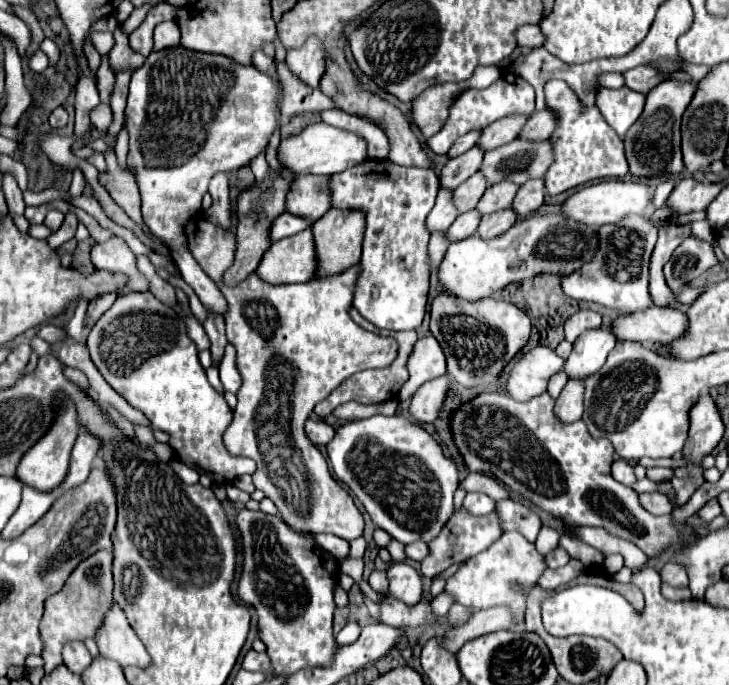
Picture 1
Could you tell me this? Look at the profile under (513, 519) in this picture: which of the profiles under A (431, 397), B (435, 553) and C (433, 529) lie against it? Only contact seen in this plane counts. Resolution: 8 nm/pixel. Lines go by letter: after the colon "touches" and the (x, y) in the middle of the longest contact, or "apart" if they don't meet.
A: apart
B: touches (499, 519)
C: apart

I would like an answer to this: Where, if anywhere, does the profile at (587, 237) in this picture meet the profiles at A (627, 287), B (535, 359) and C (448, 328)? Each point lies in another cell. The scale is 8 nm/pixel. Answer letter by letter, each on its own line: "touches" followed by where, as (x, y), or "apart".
A: touches (588, 260)
B: apart
C: touches (464, 298)

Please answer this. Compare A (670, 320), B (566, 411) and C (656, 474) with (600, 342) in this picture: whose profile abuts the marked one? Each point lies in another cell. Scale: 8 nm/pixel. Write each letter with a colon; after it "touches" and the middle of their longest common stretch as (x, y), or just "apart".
A: touches (612, 333)
B: touches (575, 379)
C: apart

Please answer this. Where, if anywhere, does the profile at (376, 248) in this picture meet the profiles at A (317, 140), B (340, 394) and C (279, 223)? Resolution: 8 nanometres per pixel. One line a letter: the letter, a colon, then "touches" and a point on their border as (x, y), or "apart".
A: touches (349, 167)
B: touches (400, 330)
C: apart

